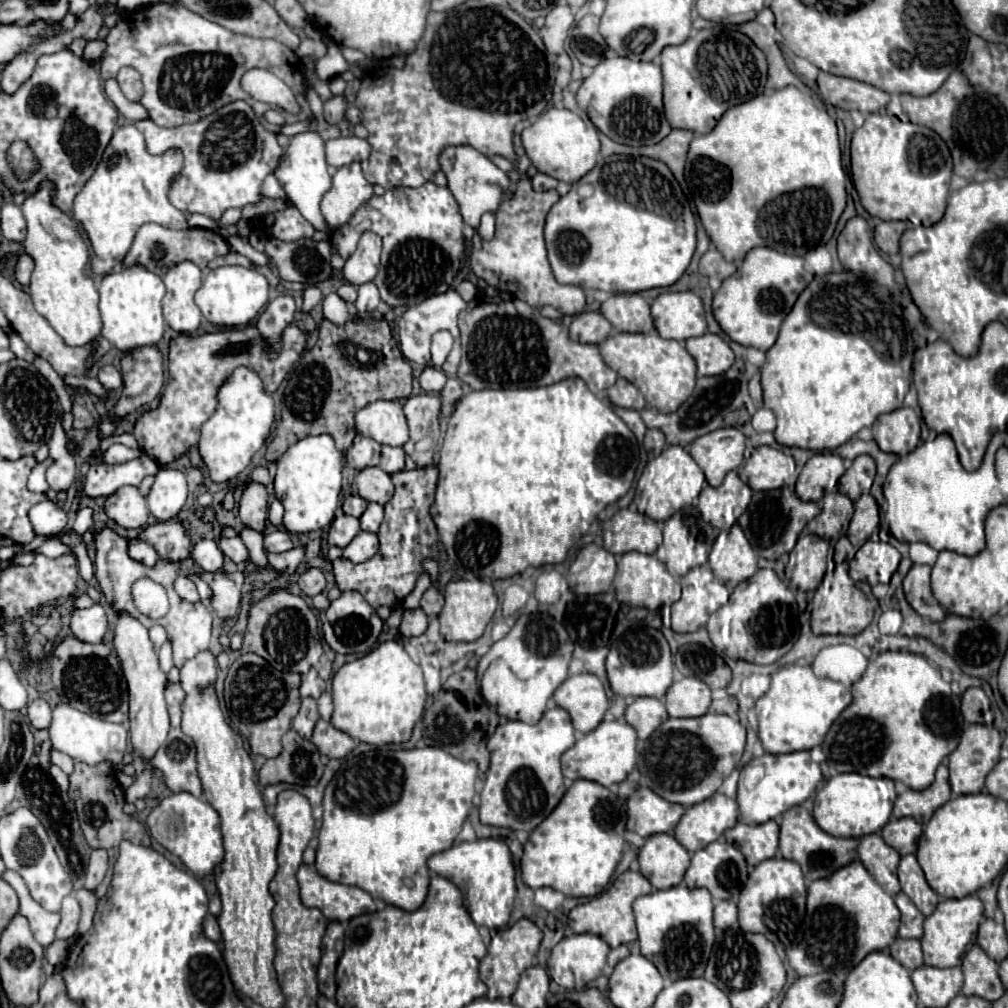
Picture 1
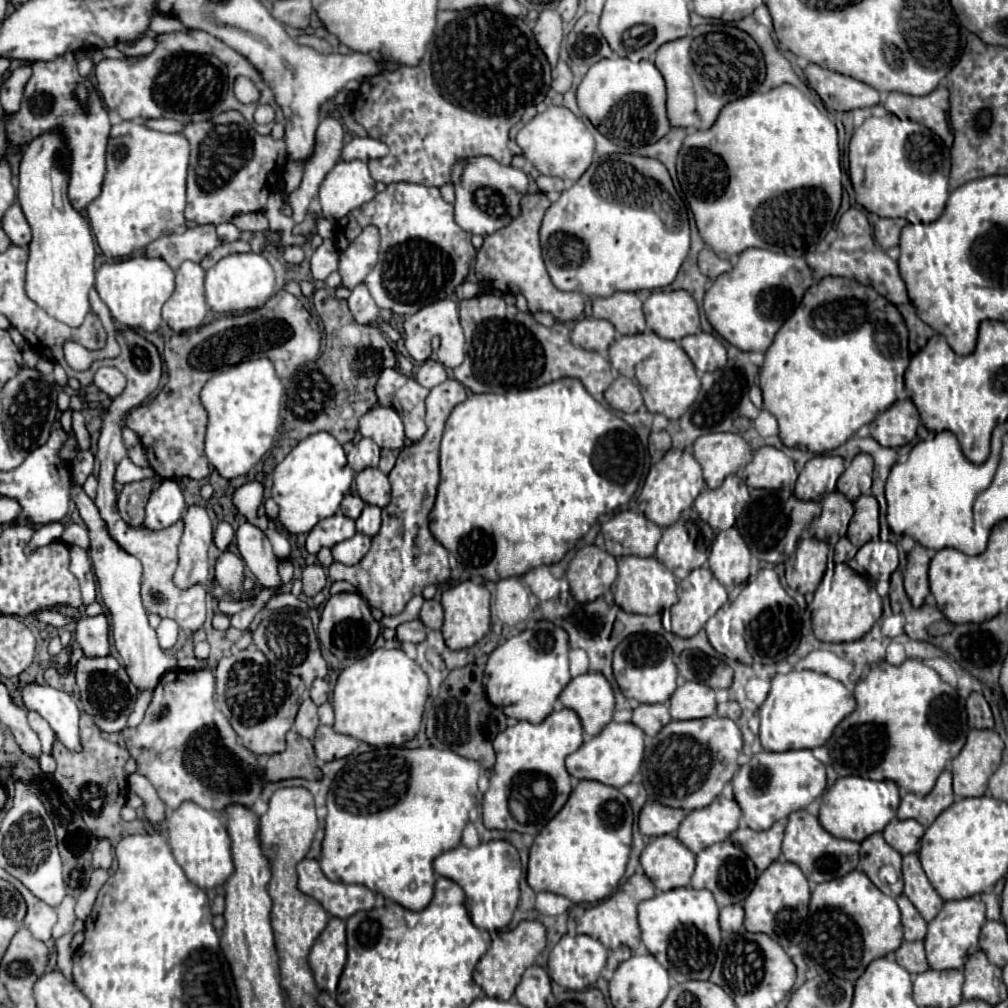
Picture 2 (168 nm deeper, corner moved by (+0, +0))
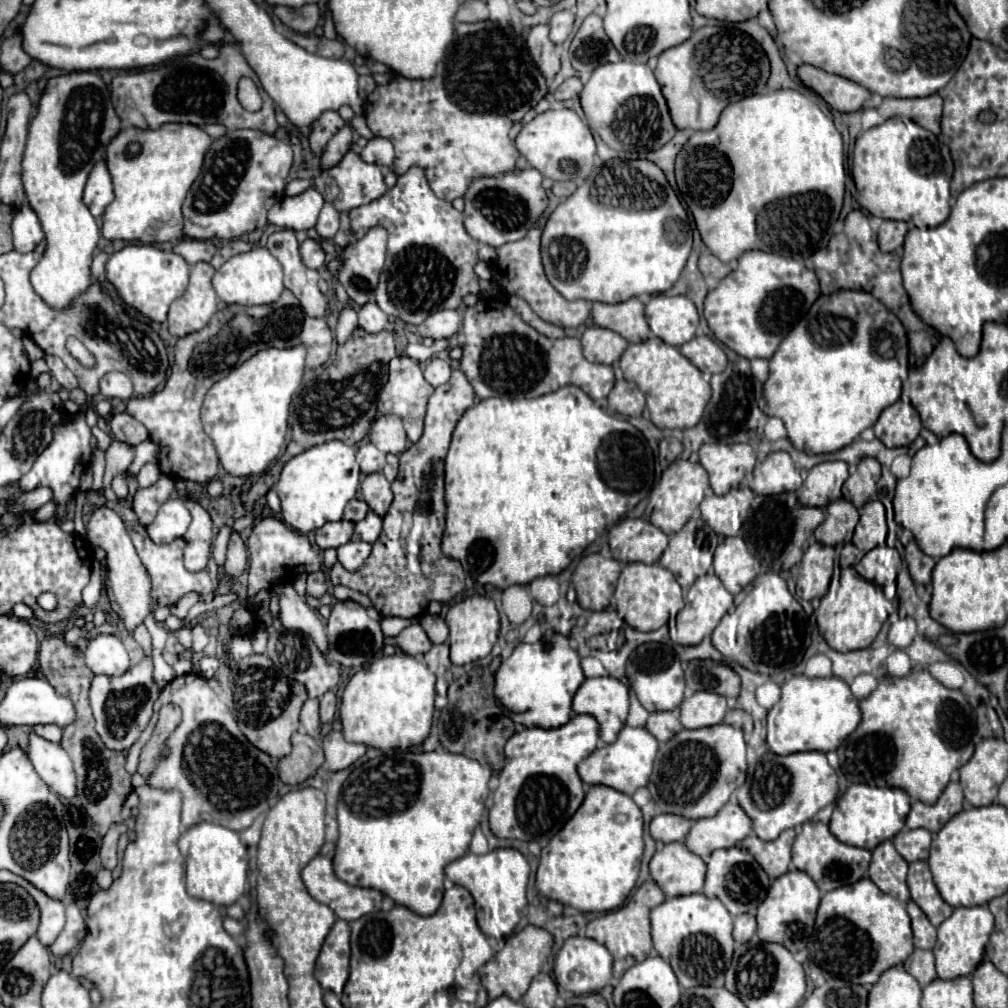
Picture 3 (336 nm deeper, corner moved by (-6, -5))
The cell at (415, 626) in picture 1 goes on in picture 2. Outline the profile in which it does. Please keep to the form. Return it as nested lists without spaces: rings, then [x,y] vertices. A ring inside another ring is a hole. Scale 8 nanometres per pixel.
[[[414,619],[414,621],[406,621],[402,625],[396,627],[396,639],[400,643],[404,641],[410,641],[410,643],[420,643],[426,639],[426,627],[420,619]]]

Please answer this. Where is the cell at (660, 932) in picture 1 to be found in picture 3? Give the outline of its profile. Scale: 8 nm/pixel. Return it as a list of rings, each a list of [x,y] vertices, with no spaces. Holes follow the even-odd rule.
[[[704,894],[668,898],[650,912],[650,920],[654,948],[672,966],[682,988],[724,986],[724,970],[734,954],[734,918],[720,900],[710,900]]]

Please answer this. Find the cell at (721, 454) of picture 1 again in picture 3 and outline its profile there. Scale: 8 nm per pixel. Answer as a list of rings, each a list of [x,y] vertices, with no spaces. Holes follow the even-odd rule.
[[[704,444],[700,448],[700,464],[710,476],[714,494],[726,494],[756,464],[750,444]]]

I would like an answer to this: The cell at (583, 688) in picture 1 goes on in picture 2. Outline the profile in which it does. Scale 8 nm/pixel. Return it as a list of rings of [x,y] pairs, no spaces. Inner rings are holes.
[[[588,671],[574,677],[564,687],[558,701],[578,713],[582,729],[588,735],[598,735],[598,731],[602,731],[602,727],[612,719],[614,693],[602,673]]]

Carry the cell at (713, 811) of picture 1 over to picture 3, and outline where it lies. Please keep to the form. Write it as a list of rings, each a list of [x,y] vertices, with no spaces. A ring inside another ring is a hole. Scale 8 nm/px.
[[[728,802],[716,816],[696,820],[686,836],[686,846],[700,858],[708,858],[718,848],[732,848],[752,830],[752,820],[738,806]]]

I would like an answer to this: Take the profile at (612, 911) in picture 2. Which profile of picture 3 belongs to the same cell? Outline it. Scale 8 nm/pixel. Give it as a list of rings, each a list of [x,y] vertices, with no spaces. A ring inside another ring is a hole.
[[[646,880],[638,890],[636,894],[630,898],[628,904],[624,904],[622,908],[618,910],[612,910],[596,920],[592,920],[586,928],[586,936],[604,944],[612,956],[618,960],[618,958],[626,958],[626,956],[634,956],[638,962],[644,960],[650,950],[652,950],[652,938],[650,938],[650,910],[656,908],[658,904],[664,902],[664,894],[662,890],[658,888],[658,884],[654,880]]]

